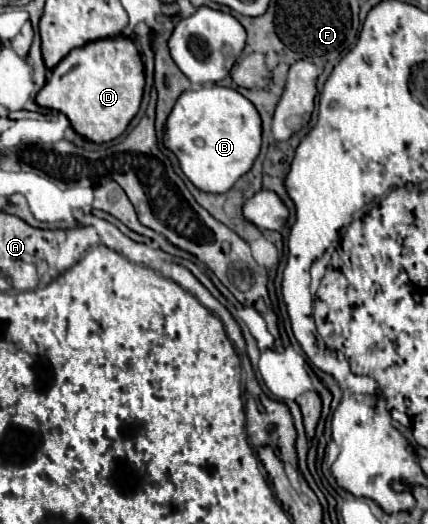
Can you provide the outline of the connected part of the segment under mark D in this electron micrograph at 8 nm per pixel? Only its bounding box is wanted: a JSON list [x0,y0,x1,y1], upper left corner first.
[37,35,145,143]

